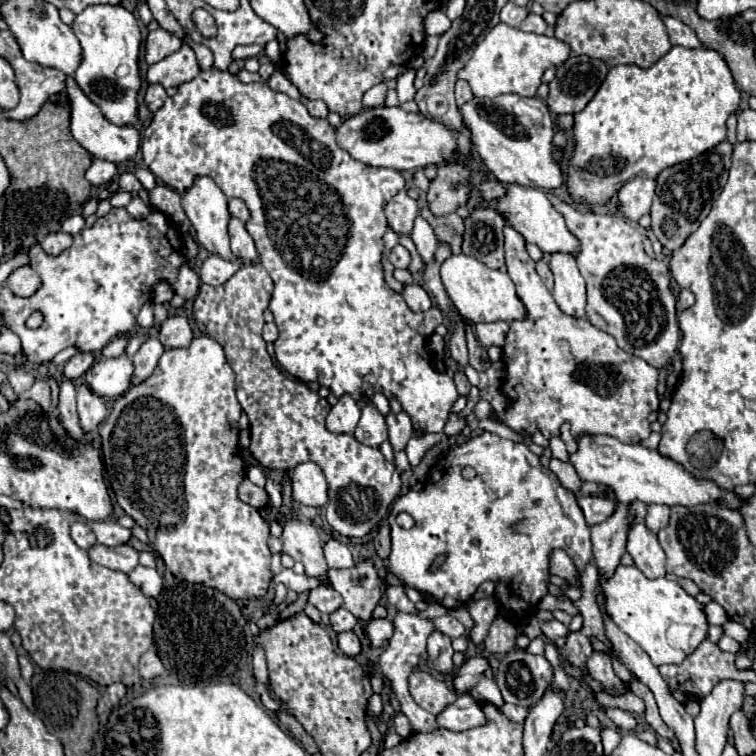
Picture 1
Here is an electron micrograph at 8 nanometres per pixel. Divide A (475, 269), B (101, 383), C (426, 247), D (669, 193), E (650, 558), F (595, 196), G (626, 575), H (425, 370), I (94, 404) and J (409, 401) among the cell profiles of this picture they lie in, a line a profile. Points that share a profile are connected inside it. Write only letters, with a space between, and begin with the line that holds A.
A
B
C
D
E
F
G
H J
I

